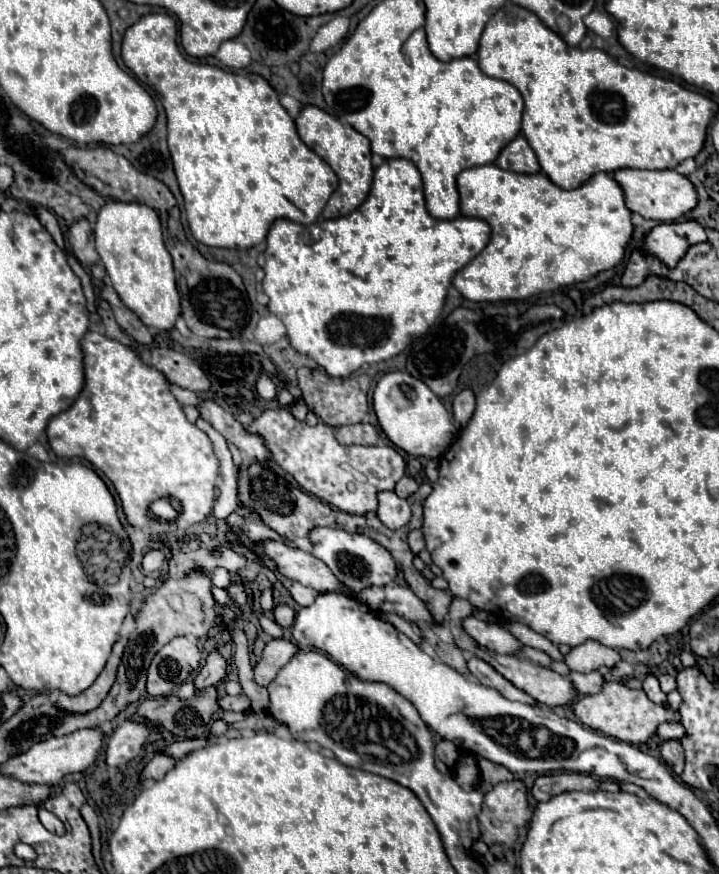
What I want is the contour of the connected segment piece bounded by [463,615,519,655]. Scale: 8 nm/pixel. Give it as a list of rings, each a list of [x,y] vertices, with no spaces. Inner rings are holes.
[[[473,615],[465,617],[463,619],[463,629],[483,647],[495,651],[495,653],[517,653],[519,645],[517,645],[517,639],[513,639],[513,635],[497,625],[497,623],[487,623],[487,621],[481,621]]]

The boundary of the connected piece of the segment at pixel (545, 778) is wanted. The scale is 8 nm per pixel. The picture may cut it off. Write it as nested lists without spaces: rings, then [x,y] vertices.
[[[557,773],[557,775],[541,775],[533,783],[533,797],[537,801],[545,801],[551,795],[565,791],[595,791],[599,789],[597,779],[583,773]]]

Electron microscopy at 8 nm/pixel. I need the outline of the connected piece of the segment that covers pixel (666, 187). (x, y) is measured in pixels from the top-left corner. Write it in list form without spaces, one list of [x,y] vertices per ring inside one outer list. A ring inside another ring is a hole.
[[[619,169],[613,173],[613,179],[621,185],[627,209],[633,213],[639,213],[645,219],[655,221],[675,221],[689,209],[697,205],[697,191],[693,183],[679,175],[677,171],[639,171],[639,169]]]

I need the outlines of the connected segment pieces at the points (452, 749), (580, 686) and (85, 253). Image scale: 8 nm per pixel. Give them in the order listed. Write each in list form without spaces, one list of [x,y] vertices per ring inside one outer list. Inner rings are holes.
[[[437,741],[435,743],[435,757],[441,759],[449,769],[455,765],[455,759],[459,759],[459,753],[457,753],[457,747],[451,743],[451,741]]]
[[[571,671],[569,679],[573,683],[573,689],[577,695],[591,695],[597,693],[603,685],[603,675],[599,671],[591,671],[591,673],[577,673]]]
[[[77,219],[75,223],[69,225],[67,229],[67,241],[71,245],[73,255],[83,263],[83,265],[93,265],[99,261],[99,255],[95,251],[95,237],[89,221]]]

